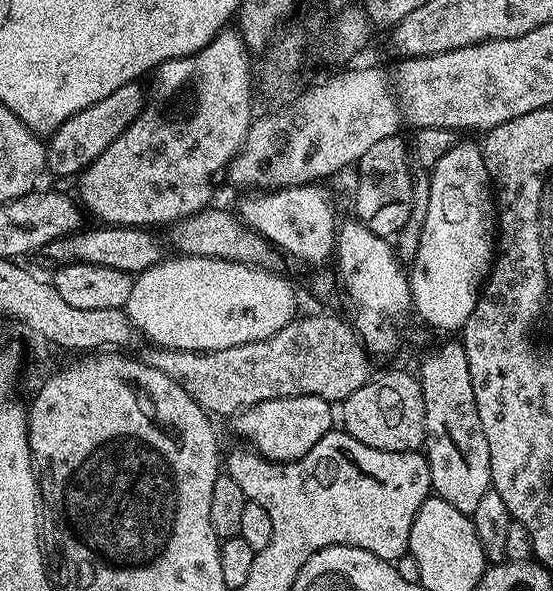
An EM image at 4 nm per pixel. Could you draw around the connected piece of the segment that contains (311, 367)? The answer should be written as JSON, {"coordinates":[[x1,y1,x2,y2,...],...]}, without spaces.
{"coordinates":[[310,314,307,318,295,316,287,326,280,328,280,332,264,340,205,352,149,348,150,350,140,354,140,360,148,364,148,368,156,368,156,372,164,372,164,376,176,380,176,384,180,384,180,388,184,388,184,392,188,392,188,396,192,396,192,400,196,400,196,404,200,404,200,408,204,408,211,416,237,416,262,402,296,396,320,396,331,404,341,404,348,396,352,396,352,392,356,392,356,388,360,388,372,377,371,355,362,345,353,325,343,318,337,318,334,314]]}

